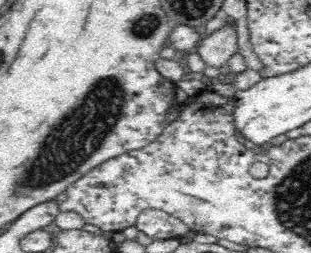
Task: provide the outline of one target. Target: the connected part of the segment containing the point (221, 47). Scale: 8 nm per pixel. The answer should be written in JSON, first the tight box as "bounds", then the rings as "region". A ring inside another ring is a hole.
{"bounds":[197,21,239,67],"region":[[[234,21],[228,22],[222,29],[215,31],[211,36],[206,36],[197,44],[198,54],[206,67],[217,67],[228,64],[234,54],[239,53],[237,44],[236,26]]]}

